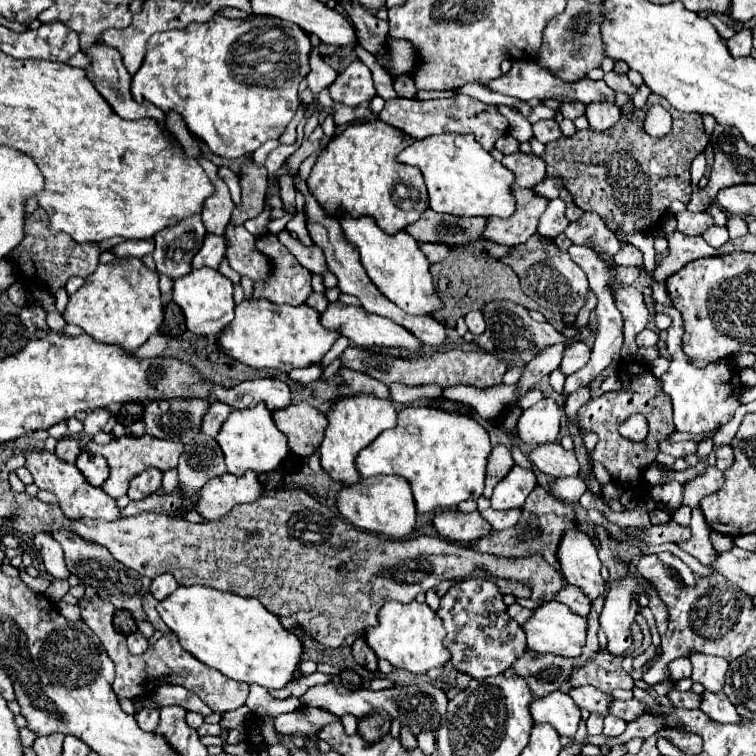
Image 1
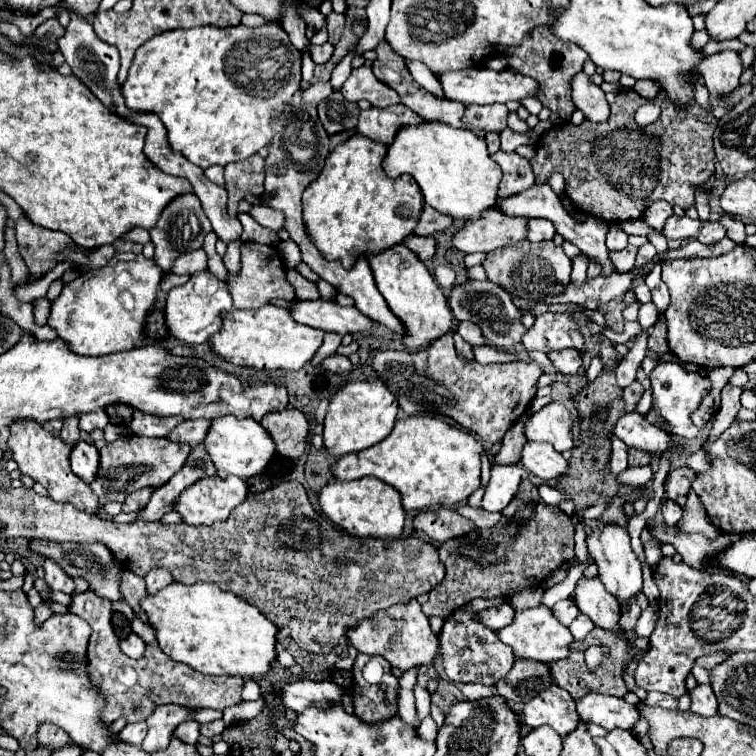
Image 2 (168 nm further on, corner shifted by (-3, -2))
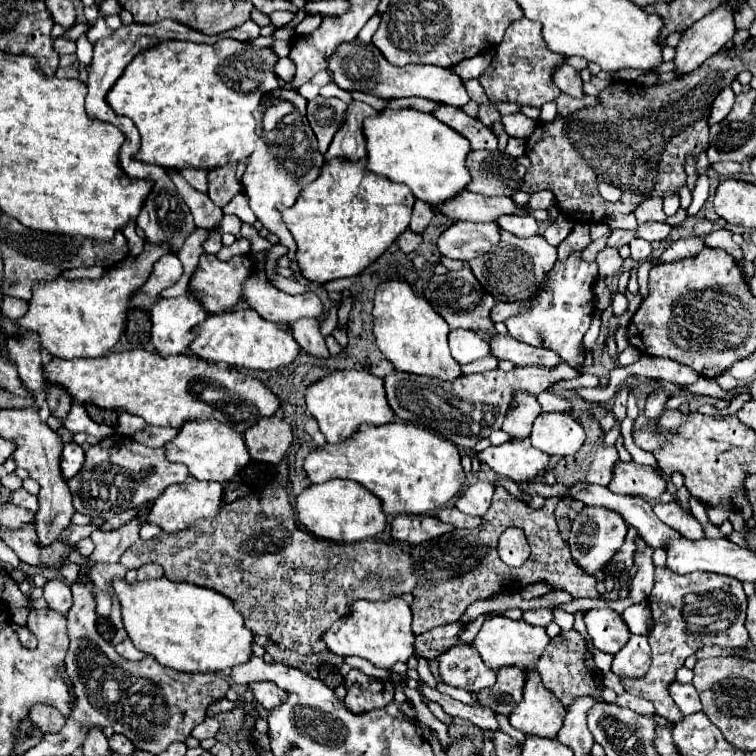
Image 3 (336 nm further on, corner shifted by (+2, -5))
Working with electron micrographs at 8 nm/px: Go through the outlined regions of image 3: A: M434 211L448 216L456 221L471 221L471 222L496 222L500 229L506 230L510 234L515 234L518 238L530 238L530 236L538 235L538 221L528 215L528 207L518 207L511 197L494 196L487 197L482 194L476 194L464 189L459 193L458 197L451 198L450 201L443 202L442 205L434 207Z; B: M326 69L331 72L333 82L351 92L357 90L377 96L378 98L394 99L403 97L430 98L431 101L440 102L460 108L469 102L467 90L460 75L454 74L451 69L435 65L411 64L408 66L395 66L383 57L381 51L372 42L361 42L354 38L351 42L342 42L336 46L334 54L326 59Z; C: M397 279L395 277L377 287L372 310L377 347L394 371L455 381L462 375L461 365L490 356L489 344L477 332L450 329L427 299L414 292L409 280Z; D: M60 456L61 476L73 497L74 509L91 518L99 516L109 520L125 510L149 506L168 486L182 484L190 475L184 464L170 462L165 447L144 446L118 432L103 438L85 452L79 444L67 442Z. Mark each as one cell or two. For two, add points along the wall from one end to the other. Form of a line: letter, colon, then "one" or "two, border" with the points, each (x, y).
A: two, border (527, 214), (505, 213), (494, 221)
B: one
C: two, border (450, 329), (447, 335), (449, 353), (460, 365)
D: two, border (84, 452), (81, 468), (66, 481)

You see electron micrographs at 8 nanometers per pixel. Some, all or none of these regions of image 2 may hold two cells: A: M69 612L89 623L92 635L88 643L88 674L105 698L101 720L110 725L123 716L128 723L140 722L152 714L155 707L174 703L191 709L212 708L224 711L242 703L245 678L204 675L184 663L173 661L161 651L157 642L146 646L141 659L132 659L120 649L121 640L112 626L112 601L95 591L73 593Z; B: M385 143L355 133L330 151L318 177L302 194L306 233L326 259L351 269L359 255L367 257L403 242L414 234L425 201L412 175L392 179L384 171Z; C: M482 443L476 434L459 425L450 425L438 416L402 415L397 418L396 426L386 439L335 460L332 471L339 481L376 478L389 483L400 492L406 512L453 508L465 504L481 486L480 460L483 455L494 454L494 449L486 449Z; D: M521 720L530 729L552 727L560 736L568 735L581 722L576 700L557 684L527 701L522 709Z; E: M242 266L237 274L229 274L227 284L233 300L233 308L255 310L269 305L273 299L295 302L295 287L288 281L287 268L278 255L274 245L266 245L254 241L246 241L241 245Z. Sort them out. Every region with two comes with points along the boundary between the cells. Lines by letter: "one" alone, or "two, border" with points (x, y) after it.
A: one
B: one
C: one
D: one
E: one

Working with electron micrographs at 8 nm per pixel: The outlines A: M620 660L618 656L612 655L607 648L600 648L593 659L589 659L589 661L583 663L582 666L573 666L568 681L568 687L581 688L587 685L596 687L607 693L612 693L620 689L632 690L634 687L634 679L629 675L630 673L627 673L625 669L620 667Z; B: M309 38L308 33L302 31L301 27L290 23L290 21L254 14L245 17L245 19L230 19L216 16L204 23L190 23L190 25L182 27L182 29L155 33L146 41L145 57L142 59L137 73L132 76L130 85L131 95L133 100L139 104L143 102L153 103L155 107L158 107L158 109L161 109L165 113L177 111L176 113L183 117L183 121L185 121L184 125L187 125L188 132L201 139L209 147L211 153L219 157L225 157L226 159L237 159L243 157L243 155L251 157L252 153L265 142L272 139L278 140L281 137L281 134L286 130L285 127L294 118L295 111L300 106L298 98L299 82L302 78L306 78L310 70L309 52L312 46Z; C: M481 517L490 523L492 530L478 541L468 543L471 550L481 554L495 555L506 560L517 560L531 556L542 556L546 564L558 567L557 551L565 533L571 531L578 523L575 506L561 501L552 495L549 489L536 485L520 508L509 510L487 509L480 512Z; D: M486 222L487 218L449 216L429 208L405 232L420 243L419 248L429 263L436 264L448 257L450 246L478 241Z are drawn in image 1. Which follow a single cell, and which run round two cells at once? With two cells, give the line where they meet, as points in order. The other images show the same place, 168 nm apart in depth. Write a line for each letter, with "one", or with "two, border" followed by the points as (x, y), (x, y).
A: one
B: one
C: two, border (520, 508), (520, 515), (513, 526), (506, 529), (492, 529)
D: two, border (420, 244), (422, 242), (442, 242), (449, 246)

